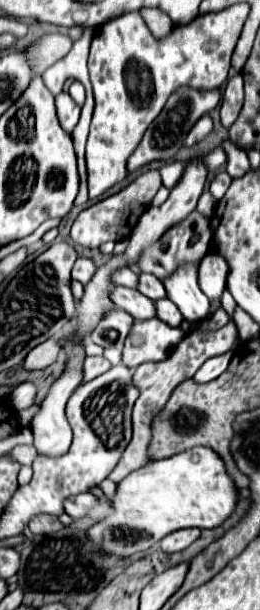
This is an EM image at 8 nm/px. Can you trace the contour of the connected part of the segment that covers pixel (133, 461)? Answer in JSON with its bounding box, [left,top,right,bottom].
[110,323,236,483]

